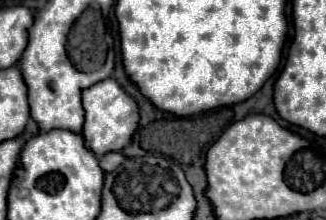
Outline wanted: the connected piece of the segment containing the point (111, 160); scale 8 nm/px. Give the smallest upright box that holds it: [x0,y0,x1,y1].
[99,151,125,171]

